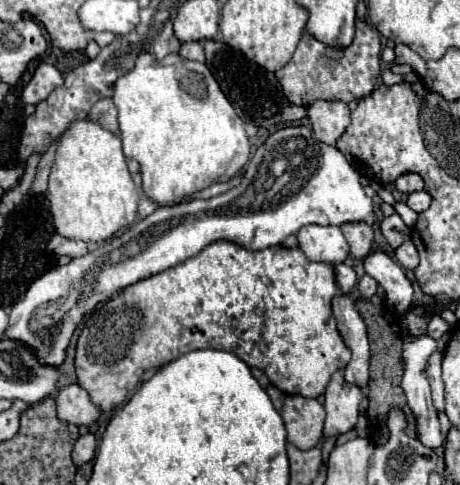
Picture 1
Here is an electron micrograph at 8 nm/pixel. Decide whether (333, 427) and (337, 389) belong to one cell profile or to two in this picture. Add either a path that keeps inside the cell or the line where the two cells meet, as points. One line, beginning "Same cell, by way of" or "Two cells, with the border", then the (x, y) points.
Same cell, by way of (342, 409), (335, 400)

